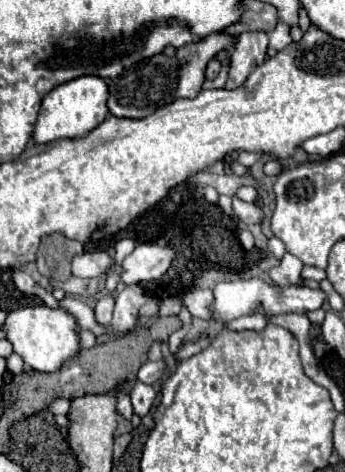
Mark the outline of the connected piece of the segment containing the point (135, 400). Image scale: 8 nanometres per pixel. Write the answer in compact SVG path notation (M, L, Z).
M134 382L132 386L132 392L130 392L130 400L132 400L132 406L134 406L134 414L138 416L146 416L154 404L154 398L156 398L156 392L152 386L148 384L142 384L142 382Z

